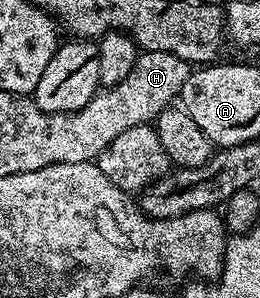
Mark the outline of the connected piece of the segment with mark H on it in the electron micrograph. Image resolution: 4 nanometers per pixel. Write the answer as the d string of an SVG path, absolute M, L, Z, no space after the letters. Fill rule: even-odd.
M162 51L141 52L130 75L126 75L122 83L115 85L111 92L97 92L96 96L90 99L90 103L86 103L84 110L89 119L91 145L106 147L114 143L114 139L118 139L122 131L155 122L159 114L179 98L189 72L189 62L178 59L178 55L170 55ZM108 93L112 93L112 97Z

